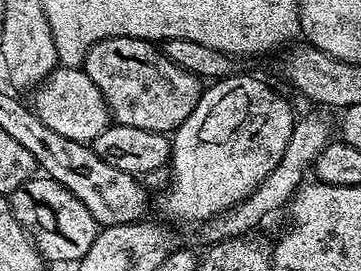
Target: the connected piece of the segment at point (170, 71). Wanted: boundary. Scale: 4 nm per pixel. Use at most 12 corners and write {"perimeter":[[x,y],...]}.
{"perimeter":[[116,36],[85,72],[110,117],[172,134],[202,81],[156,43]]}

